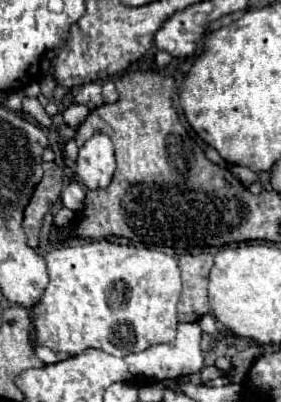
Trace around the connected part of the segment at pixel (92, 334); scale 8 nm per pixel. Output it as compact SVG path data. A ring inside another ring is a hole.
M108 240L72 244L54 248L44 256L50 282L40 302L30 310L40 346L70 356L86 348L126 356L176 338L176 304L182 284L174 256Z

